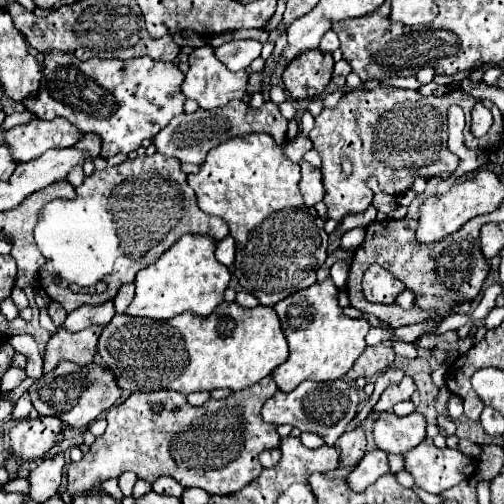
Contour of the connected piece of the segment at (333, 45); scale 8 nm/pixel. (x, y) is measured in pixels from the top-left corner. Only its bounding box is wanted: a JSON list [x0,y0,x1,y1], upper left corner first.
[319,31,339,53]

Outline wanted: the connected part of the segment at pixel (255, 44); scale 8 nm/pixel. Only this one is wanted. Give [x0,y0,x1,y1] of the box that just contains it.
[215,39,263,71]

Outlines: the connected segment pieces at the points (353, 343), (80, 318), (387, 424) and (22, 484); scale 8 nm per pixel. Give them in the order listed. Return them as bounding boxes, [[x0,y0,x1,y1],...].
[[271,279,371,391],[61,301,115,331],[373,411,427,453],[2,478,29,496]]

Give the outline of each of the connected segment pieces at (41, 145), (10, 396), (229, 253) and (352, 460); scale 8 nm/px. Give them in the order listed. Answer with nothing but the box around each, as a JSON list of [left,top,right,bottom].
[[3,117,83,163],[4,377,34,403],[215,235,235,267],[335,429,365,469]]

